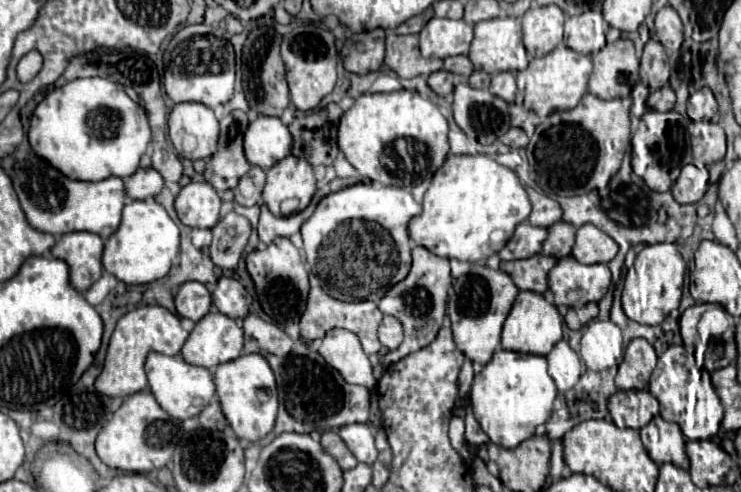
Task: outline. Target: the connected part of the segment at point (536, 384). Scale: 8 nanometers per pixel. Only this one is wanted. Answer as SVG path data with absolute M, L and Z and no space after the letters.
M496 350L492 360L474 376L470 402L474 416L488 438L502 448L516 448L534 434L536 426L550 418L556 394L558 390L546 370L544 356Z

